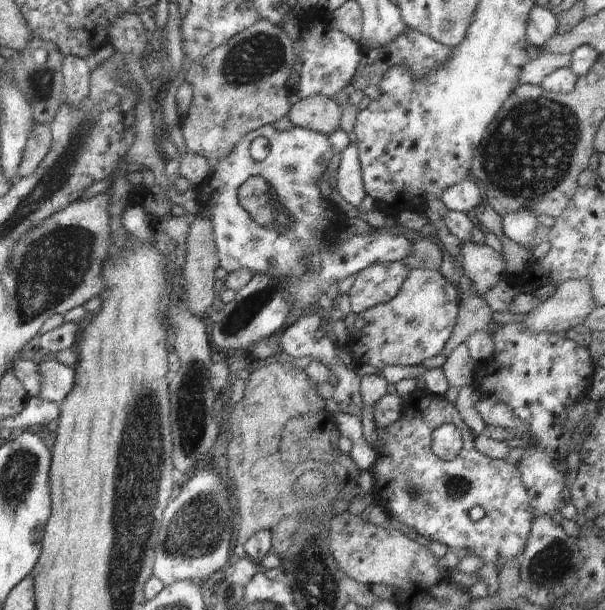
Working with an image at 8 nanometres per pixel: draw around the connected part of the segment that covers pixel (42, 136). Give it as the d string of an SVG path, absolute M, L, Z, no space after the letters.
M35 122L22 156L19 167L20 177L32 175L36 171L36 168L41 165L42 159L49 153L51 145L52 136L49 126Z

